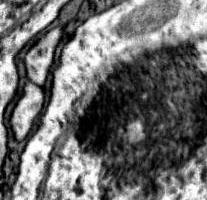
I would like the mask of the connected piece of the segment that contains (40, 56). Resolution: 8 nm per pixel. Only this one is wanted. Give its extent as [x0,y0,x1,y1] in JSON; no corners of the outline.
[24,26,64,86]

